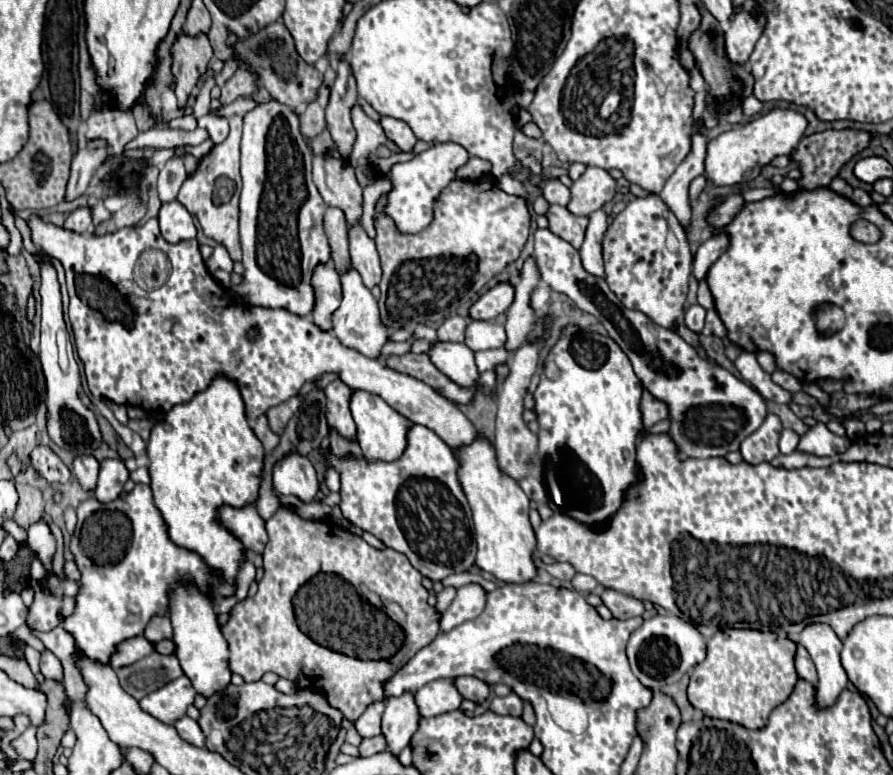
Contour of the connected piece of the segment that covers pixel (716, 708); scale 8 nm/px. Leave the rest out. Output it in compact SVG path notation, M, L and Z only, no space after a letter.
M723 629L707 643L707 657L691 675L689 701L707 717L727 719L747 729L767 725L767 715L779 707L795 689L797 645L773 631Z

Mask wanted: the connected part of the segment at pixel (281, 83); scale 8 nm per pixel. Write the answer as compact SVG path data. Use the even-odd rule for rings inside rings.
M275 21L261 29L257 35L251 35L247 41L237 43L237 51L257 69L259 83L269 89L271 97L291 109L297 109L299 105L311 101L323 81L323 73L311 65L303 65L303 59L295 53L293 39L283 21Z

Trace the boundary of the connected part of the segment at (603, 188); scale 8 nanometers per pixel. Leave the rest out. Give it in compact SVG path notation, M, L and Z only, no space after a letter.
M589 165L585 173L573 183L571 203L567 205L567 209L575 215L589 215L613 201L617 191L619 185L609 171Z

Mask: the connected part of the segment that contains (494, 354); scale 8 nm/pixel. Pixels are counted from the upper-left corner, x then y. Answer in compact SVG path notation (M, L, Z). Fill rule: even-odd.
M505 347L503 349L489 349L489 351L475 351L475 363L481 373L495 369L499 365L507 365L511 361L511 357L513 357L513 353L507 351Z

